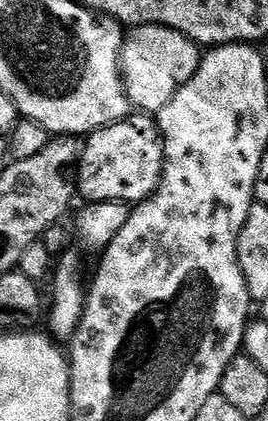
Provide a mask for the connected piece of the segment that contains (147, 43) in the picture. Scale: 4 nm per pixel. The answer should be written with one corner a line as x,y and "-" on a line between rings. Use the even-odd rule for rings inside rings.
149,25
132,28
121,46
121,72
127,100
147,115
163,111
177,91
199,70
200,46
177,30

